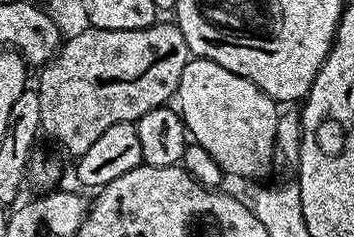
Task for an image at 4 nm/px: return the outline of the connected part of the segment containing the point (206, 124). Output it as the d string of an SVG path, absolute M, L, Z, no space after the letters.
M205 57L190 59L182 71L182 79L176 88L175 100L180 101L178 112L184 118L184 128L188 130L191 140L201 145L219 163L225 174L233 173L236 177L264 177L272 169L272 157L276 152L277 102L266 96L250 79L226 71L218 63L208 61Z

